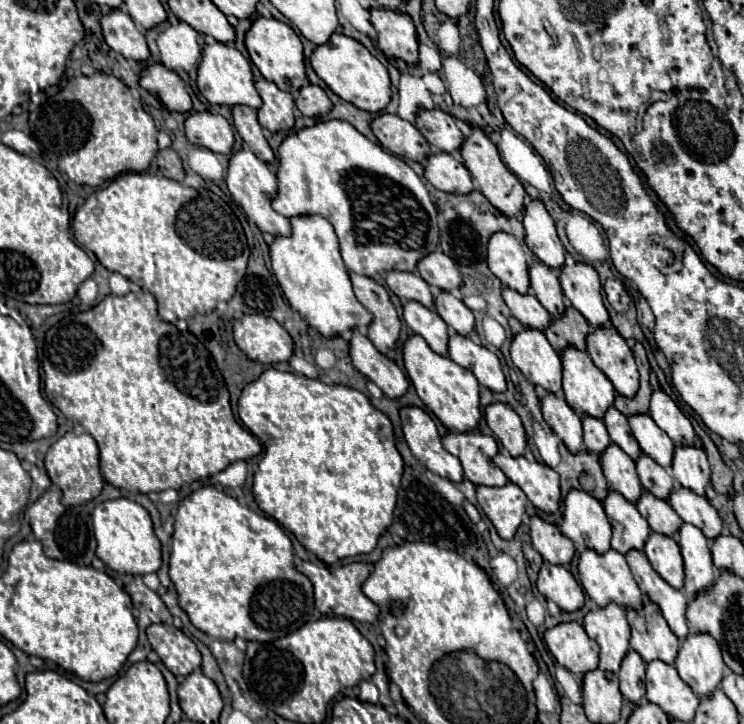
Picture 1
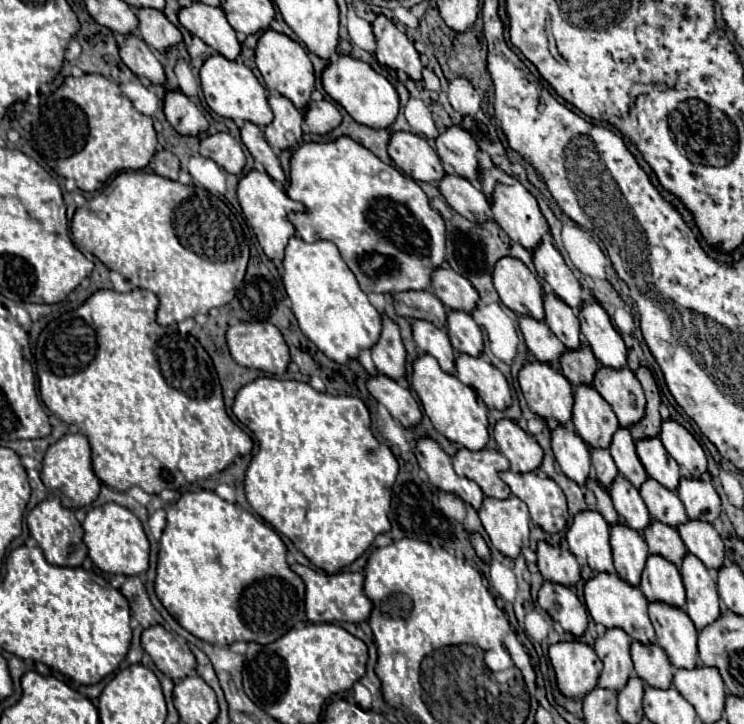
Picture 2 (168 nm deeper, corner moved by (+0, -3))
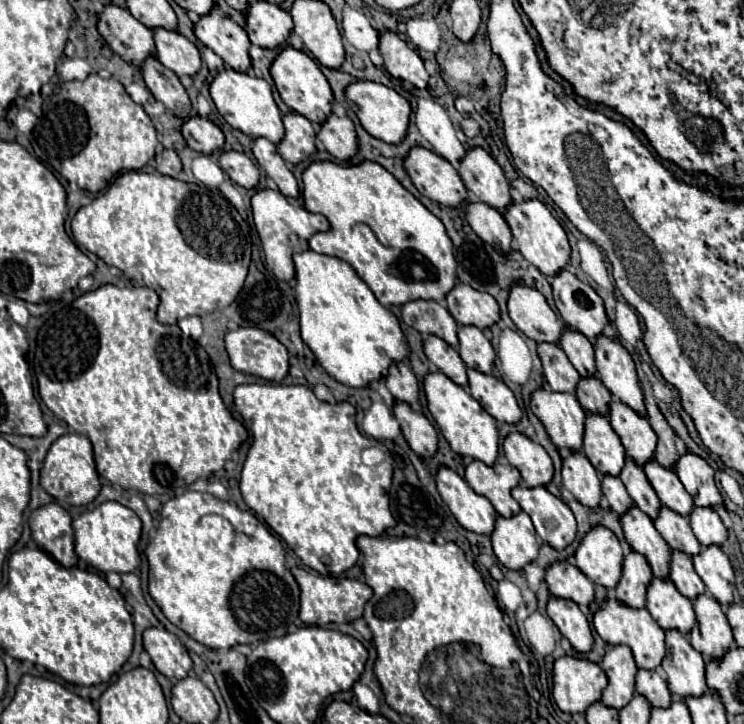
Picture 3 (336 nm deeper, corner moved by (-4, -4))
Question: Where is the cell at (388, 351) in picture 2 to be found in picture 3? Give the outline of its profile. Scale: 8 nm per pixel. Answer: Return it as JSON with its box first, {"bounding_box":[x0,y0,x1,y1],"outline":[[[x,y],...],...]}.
{"bounding_box":[384,360,418,404],"outline":[[[406,360],[394,362],[388,370],[388,376],[384,378],[388,390],[392,392],[394,398],[404,400],[408,404],[418,400],[418,380]]]}

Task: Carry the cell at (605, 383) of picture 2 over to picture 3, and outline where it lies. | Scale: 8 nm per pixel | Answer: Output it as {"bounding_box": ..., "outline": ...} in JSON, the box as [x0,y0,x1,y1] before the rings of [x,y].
{"bounding_box":[608,398,656,466],"outline":[[[618,398],[610,402],[608,416],[614,432],[620,436],[622,446],[626,448],[626,454],[632,456],[640,466],[650,462],[654,458],[656,434],[648,418]]]}

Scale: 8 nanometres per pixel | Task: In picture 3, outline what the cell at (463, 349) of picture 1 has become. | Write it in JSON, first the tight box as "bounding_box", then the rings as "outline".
{"bounding_box":[468,368,522,424],"outline":[[[468,368],[468,388],[470,394],[482,404],[482,408],[494,416],[498,422],[516,424],[522,416],[522,410],[514,398],[514,392],[494,374],[482,374],[474,368]]]}

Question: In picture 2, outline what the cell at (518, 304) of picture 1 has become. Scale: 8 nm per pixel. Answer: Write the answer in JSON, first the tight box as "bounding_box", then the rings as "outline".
{"bounding_box":[520,317,566,365],"outline":[[[522,317],[520,319],[520,329],[524,333],[526,345],[530,353],[534,355],[536,361],[548,363],[548,365],[558,365],[558,355],[566,351],[566,347],[560,343],[560,339],[550,331],[550,327],[542,321],[536,321],[532,317]]]}

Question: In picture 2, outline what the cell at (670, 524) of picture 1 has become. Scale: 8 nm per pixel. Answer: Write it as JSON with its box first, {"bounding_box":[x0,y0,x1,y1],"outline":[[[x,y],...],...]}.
{"bounding_box":[644,521,686,567],"outline":[[[654,521],[644,531],[644,539],[646,539],[652,555],[660,555],[666,561],[674,563],[676,567],[682,565],[682,559],[686,557],[686,547],[684,547],[684,543],[674,527],[668,527],[660,521]]]}

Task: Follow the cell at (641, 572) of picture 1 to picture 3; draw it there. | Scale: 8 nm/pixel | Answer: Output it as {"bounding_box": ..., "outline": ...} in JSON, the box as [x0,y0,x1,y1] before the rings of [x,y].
{"bounding_box":[662,628,708,698],"outline":[[[676,628],[666,632],[666,656],[662,660],[662,670],[670,692],[678,694],[680,698],[690,694],[700,696],[708,690],[702,654]]]}

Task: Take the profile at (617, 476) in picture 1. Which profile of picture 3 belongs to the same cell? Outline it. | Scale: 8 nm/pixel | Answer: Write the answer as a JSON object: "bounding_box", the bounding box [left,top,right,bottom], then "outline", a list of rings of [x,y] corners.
{"bounding_box":[620,504,670,578],"outline":[[[632,504],[628,512],[620,516],[620,522],[632,550],[646,556],[654,576],[668,578],[670,546],[666,544],[666,540],[662,540],[660,532],[654,528],[652,518],[646,516],[646,512],[642,512],[636,504]]]}

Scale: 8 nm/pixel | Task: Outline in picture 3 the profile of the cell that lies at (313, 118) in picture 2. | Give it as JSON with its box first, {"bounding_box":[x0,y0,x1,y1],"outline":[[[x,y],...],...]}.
{"bounding_box":[316,114,358,160],"outline":[[[332,114],[318,130],[316,134],[324,148],[338,160],[348,160],[354,156],[356,146],[358,146],[358,138],[354,132],[354,124],[348,116],[338,118],[336,114]]]}

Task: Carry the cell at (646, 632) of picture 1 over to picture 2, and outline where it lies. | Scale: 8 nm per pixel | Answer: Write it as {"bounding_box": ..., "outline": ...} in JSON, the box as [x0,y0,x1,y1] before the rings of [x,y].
{"bounding_box":[632,643,672,689],"outline":[[[632,643],[632,661],[636,675],[650,687],[670,689],[672,685],[672,665],[668,663],[664,651],[658,645]]]}

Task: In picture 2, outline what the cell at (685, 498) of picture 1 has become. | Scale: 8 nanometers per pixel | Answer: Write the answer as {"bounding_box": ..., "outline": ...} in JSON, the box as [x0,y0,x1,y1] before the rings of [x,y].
{"bounding_box":[678,521,724,571],"outline":[[[688,521],[678,527],[678,533],[688,553],[696,555],[706,569],[718,571],[724,565],[724,543],[714,525],[704,521]]]}

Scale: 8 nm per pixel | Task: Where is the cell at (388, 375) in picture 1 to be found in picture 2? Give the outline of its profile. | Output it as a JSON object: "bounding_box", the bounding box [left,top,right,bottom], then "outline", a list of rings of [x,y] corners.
{"bounding_box":[368,375,422,429],"outline":[[[384,375],[370,377],[368,391],[372,393],[372,397],[378,403],[382,403],[390,411],[390,415],[396,421],[400,421],[402,427],[412,429],[412,427],[420,425],[422,411],[420,411],[418,403],[410,395],[410,391],[404,389],[402,385],[398,385],[396,381],[392,381],[392,379],[384,377]]]}

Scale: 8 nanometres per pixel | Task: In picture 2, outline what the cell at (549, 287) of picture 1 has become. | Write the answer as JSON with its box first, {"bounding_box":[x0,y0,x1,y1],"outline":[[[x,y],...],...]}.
{"bounding_box":[544,293,580,351],"outline":[[[554,293],[544,295],[544,311],[546,325],[564,343],[564,347],[570,351],[574,351],[574,347],[580,347],[580,321],[574,311]]]}

